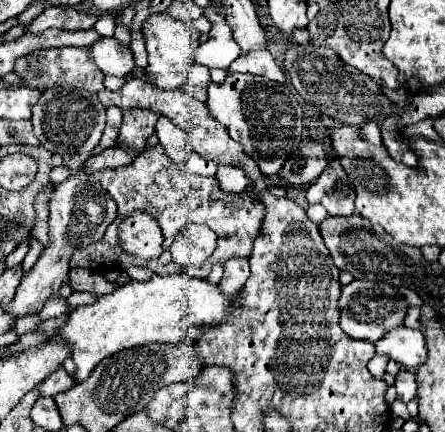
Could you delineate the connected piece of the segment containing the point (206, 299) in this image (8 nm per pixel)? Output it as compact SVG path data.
M190 274L152 276L148 282L130 280L112 294L100 296L96 304L70 310L66 322L50 340L64 340L70 344L72 360L76 364L74 382L84 382L98 362L124 348L154 342L178 344L182 338L188 338L188 330L222 322L230 302L232 298L224 298L218 286Z

